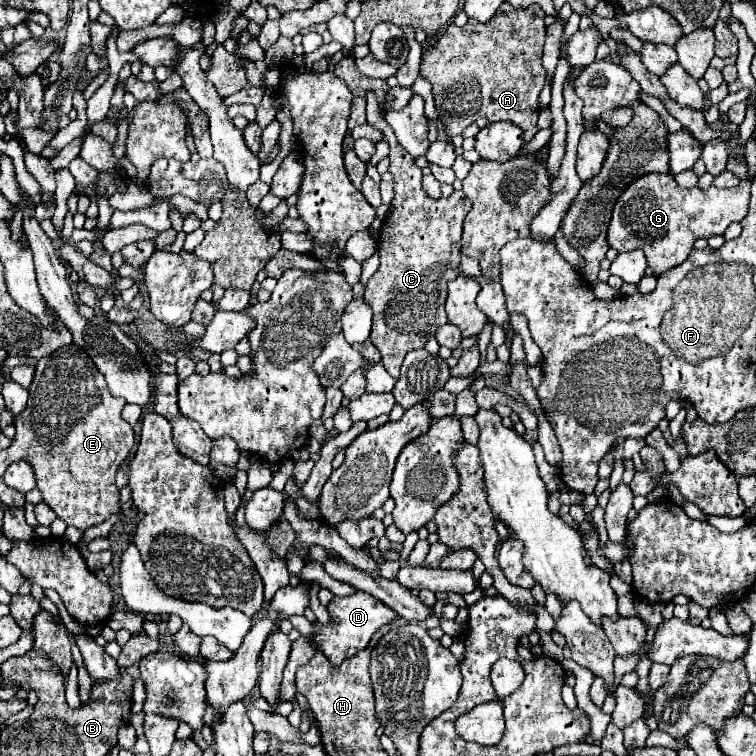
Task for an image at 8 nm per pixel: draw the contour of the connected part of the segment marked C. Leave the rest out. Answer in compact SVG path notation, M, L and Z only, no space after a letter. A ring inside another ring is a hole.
M368 95L372 103L366 107L368 123L380 129L390 143L390 167L394 177L394 211L384 219L380 231L380 267L366 283L364 299L374 309L374 325L370 341L382 353L382 365L398 379L400 365L408 351L422 349L424 343L434 337L436 329L446 325L446 285L460 273L460 239L462 221L470 211L470 201L462 191L454 191L446 199L428 199L422 189L422 171L414 165L414 159L402 151L390 125L382 121L378 101Z

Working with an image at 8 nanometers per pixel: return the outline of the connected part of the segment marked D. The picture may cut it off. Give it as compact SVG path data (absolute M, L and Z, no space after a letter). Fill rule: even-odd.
M356 591L354 595L348 595L348 597L334 597L328 605L328 611L330 611L332 621L328 625L316 623L318 633L312 639L318 643L318 649L328 657L328 661L332 665L340 665L344 659L354 657L358 651L364 651L368 647L372 635L382 625L398 619L396 611L390 611L390 607L386 607L380 599L376 599L364 591ZM334 619L338 619L338 623Z

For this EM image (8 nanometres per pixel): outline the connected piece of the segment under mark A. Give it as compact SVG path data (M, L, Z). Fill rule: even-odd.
M504 3L488 23L470 19L464 27L448 25L444 35L422 53L420 75L432 83L436 109L446 137L458 135L470 119L494 117L510 121L524 131L528 143L538 131L538 93L546 81L542 67L542 45L546 37L544 13L540 7L516 9Z

